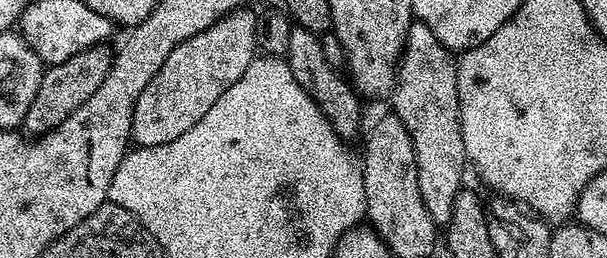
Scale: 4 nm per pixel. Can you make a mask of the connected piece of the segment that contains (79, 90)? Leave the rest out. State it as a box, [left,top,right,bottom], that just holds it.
[23,44,114,136]

